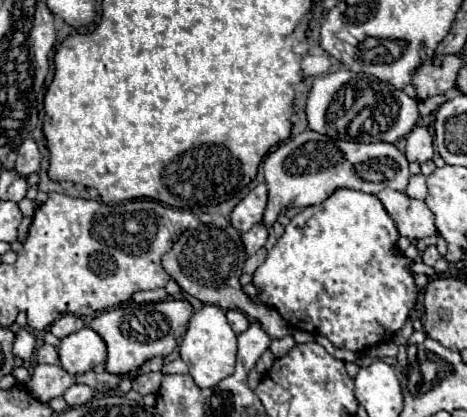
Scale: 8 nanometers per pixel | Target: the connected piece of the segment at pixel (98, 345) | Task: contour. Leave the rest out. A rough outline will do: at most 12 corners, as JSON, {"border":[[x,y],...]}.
{"border":[[89,327],[61,339],[61,367],[91,371],[107,357],[103,339]]}

